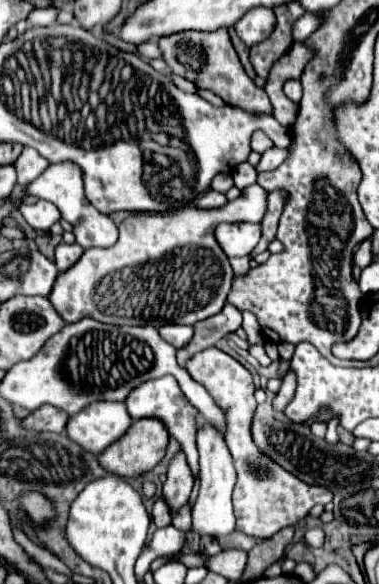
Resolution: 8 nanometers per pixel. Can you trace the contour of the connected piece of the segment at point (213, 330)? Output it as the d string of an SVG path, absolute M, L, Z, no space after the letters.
M227 303L221 309L221 313L197 323L197 325L193 325L195 335L193 335L191 343L187 343L183 349L177 351L177 363L181 363L181 367L185 367L185 363L197 351L213 347L219 339L223 339L227 333L237 331L239 327L241 327L241 311L237 311L237 307Z

